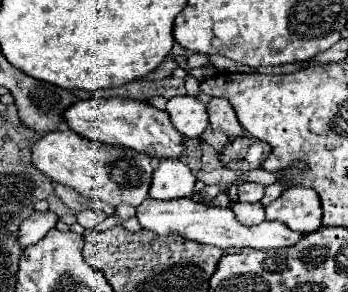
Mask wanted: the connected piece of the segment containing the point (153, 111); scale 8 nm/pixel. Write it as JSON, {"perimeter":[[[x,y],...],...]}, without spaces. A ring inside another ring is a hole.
{"perimeter":[[[96,98],[80,100],[72,104],[66,112],[68,126],[90,140],[104,142],[104,144],[118,144],[136,152],[142,152],[154,160],[160,158],[180,158],[180,154],[186,150],[184,136],[174,128],[174,124],[168,118],[168,112],[158,110],[146,102],[138,100],[126,100],[126,98]]]}

